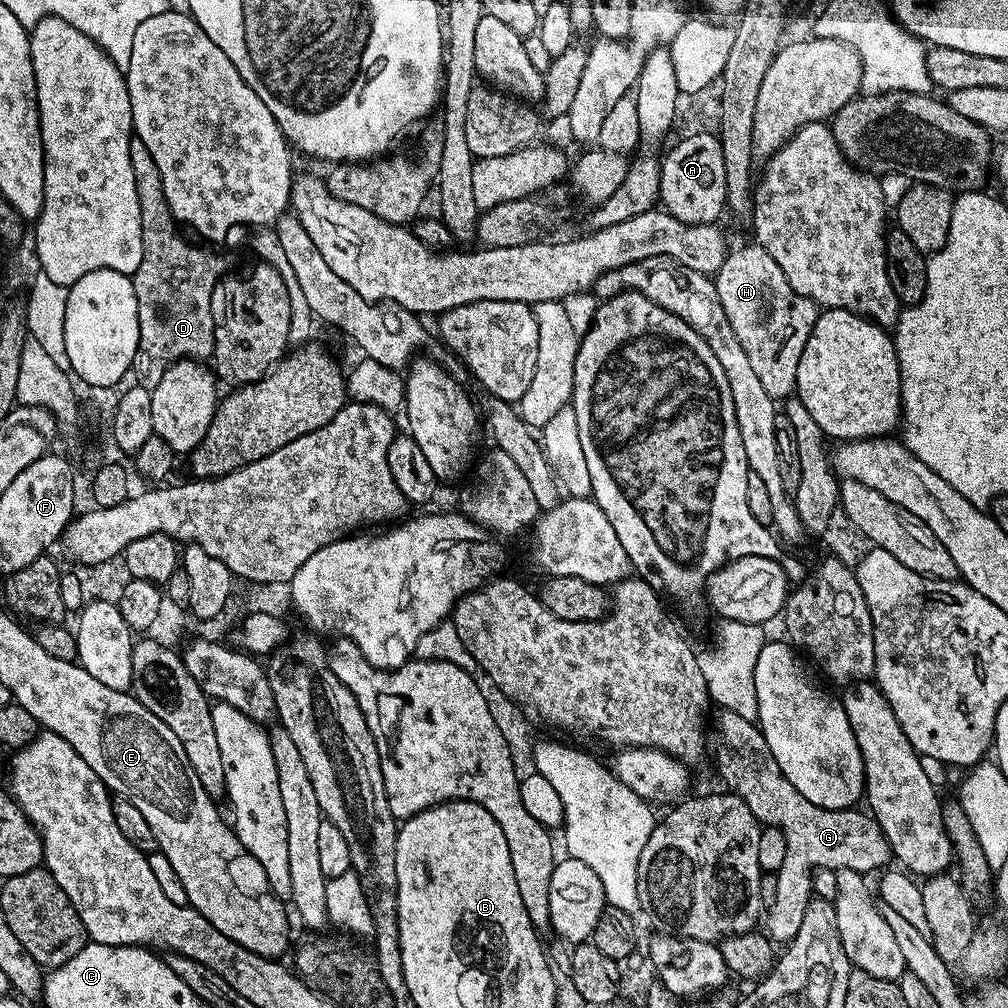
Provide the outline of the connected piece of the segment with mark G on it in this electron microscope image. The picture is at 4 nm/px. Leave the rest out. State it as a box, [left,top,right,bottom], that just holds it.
[716,711,893,946]

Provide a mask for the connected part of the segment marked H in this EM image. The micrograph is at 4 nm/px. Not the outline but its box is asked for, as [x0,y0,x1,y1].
[714,242,818,402]

